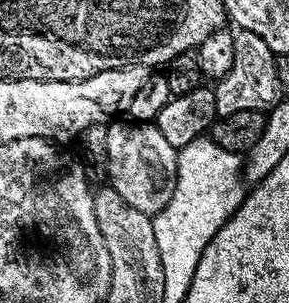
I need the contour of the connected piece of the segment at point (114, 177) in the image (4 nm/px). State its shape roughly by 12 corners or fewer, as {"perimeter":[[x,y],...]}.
{"perimeter":[[153,123],[108,128],[107,177],[129,207],[173,199],[177,151]]}

